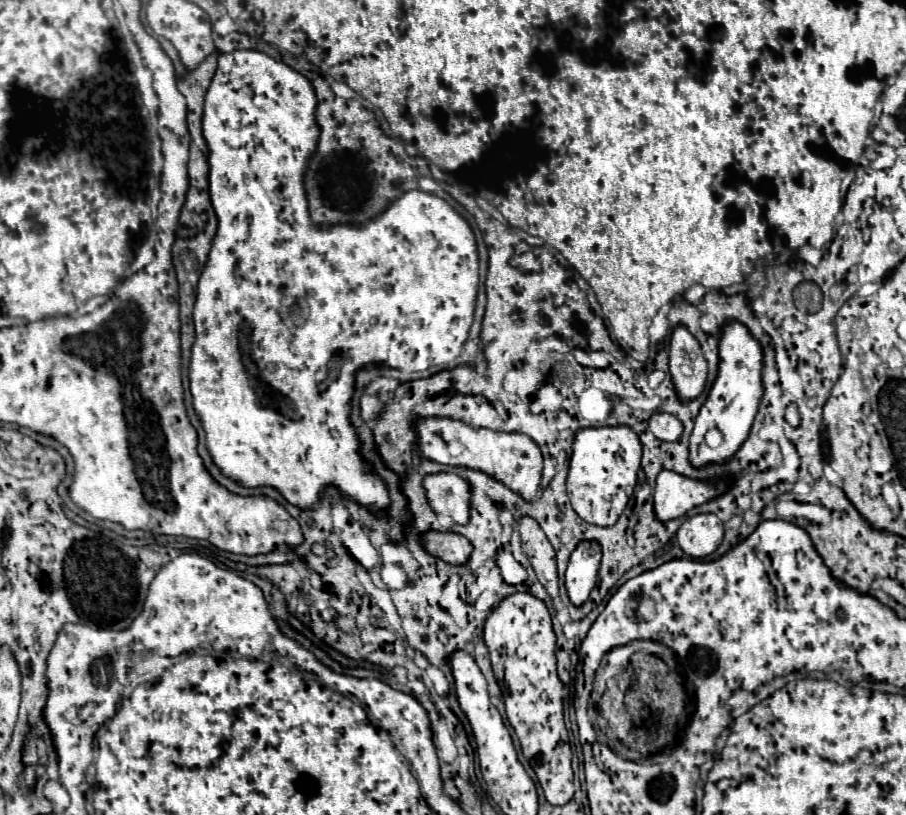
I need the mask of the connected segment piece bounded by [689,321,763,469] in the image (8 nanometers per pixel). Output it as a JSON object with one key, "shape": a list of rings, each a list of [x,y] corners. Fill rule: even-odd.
{"shape":[[[729,321],[723,327],[723,335],[719,341],[719,357],[721,357],[719,375],[709,391],[705,405],[701,407],[701,411],[697,415],[695,429],[689,439],[689,461],[697,469],[701,469],[709,463],[723,465],[739,451],[739,447],[743,445],[743,441],[749,435],[753,417],[759,409],[759,401],[763,395],[763,385],[761,385],[763,351],[759,347],[759,343],[751,337],[751,333],[747,331],[745,325],[741,325],[737,321]],[[713,427],[717,427],[723,433],[723,443],[717,449],[711,449],[705,443],[705,433]]]}

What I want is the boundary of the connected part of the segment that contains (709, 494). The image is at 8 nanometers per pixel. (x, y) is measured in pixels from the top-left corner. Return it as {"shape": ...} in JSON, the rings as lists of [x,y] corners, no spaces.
{"shape":[[[661,471],[655,485],[655,517],[659,521],[679,519],[693,507],[719,497],[725,489],[727,481],[703,483],[675,471]]]}

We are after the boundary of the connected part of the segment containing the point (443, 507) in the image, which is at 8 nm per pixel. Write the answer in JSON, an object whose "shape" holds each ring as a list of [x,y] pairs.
{"shape":[[[457,473],[425,477],[427,499],[437,515],[449,515],[455,523],[467,525],[471,511],[471,485]]]}

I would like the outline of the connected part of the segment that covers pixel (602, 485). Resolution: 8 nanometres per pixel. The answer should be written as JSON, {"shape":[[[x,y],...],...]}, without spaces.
{"shape":[[[625,425],[619,427],[589,427],[575,435],[573,453],[569,459],[567,493],[577,515],[591,523],[609,527],[623,513],[633,487],[637,485],[637,471],[641,461],[639,437]]]}

